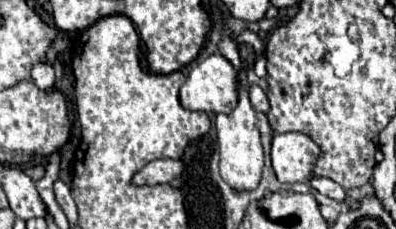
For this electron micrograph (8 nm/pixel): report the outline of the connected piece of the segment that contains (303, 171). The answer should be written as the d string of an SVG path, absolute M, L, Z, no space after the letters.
M284 133L272 139L272 167L280 183L310 183L320 147L304 133Z

